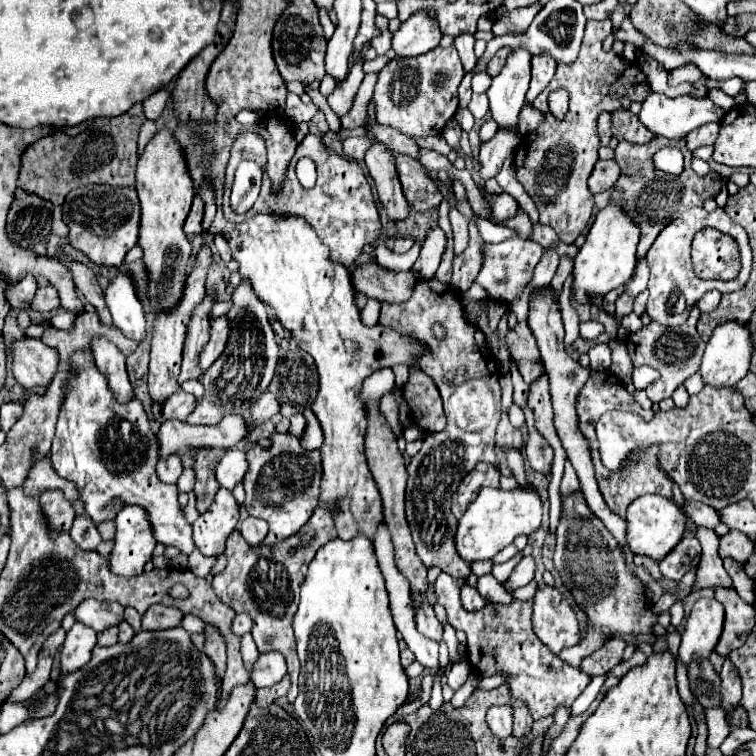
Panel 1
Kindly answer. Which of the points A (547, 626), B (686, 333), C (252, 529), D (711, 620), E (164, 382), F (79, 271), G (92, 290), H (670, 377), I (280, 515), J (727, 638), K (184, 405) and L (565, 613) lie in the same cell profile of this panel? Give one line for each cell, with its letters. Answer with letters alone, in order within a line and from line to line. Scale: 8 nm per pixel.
A L
B H
C
D
E
F G
I
J
K

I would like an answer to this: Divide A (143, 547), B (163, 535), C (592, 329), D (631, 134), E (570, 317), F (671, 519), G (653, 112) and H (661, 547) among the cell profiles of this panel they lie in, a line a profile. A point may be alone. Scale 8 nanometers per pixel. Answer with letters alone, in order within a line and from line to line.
A
B
C
D
E
F H
G

